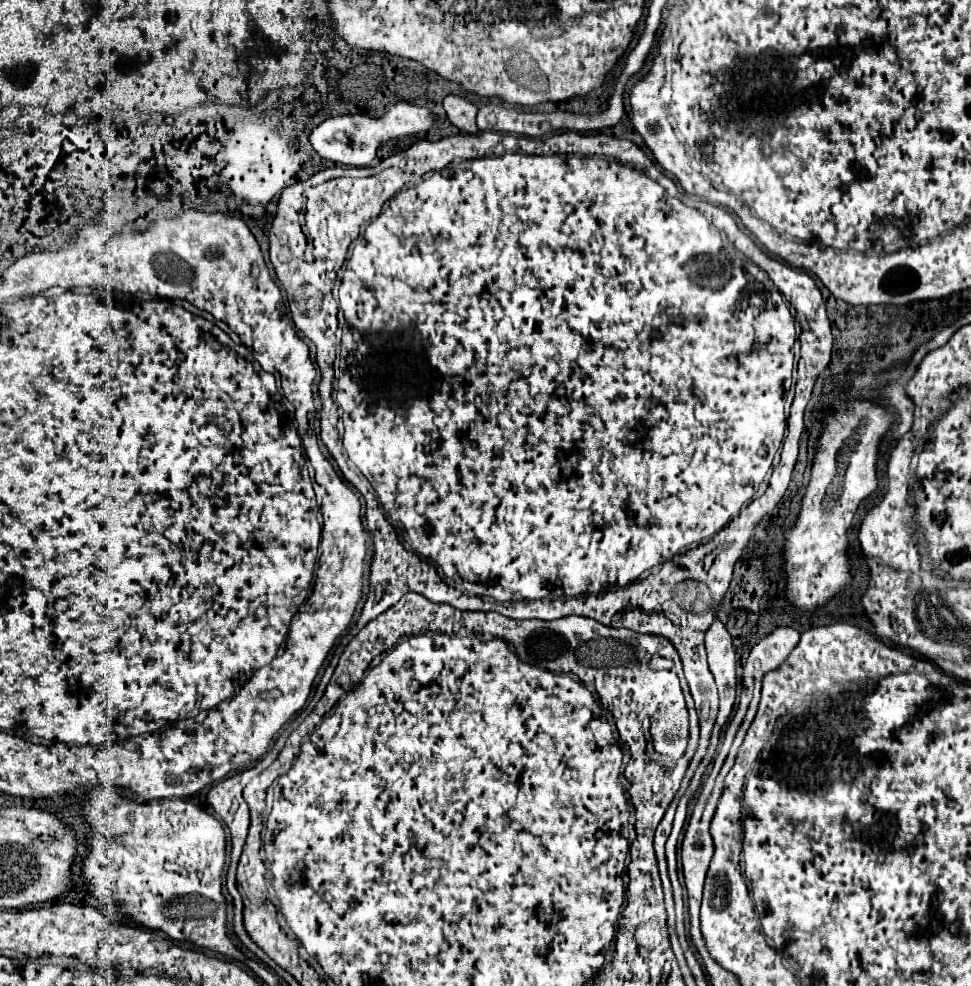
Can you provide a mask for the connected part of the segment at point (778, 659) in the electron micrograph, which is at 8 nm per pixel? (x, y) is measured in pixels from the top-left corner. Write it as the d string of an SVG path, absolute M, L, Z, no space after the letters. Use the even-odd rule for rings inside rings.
M776 627L770 635L766 635L762 641L758 641L744 665L744 673L752 677L752 685L744 683L748 687L746 693L752 693L756 685L760 685L762 675L780 667L790 651L796 647L800 640L800 633L794 627Z

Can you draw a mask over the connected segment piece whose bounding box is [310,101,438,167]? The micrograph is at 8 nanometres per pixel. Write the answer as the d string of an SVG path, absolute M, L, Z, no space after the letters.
M398 101L396 105L388 107L382 117L366 117L366 115L330 117L312 129L310 143L314 151L324 159L330 159L334 163L348 165L348 167L368 167L376 159L378 149L386 141L406 137L406 135L426 135L436 127L436 123L438 123L438 117L428 107L418 107L418 105Z

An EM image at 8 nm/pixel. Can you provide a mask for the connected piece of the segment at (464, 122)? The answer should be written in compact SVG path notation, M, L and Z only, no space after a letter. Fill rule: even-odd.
M446 95L444 97L444 109L448 119L462 131L462 133L478 133L476 127L476 113L478 107L470 101L466 101L460 95Z

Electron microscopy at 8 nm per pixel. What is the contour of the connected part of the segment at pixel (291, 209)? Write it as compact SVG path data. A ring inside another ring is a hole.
M568 131L568 133L556 133L556 135L552 135L552 137L548 137L548 139L530 139L530 137L516 137L516 135L504 135L504 133L478 133L478 135L452 135L452 137L444 137L444 139L438 139L438 141L416 141L416 143L414 143L414 145L412 145L412 147L410 147L410 149L406 149L406 151L404 151L404 152L403 152L403 153L402 153L402 155L396 155L396 159L392 159L392 163L394 163L394 165L390 165L390 167L386 167L386 169L384 169L384 171L382 171L382 173L378 173L378 175L372 175L372 177L366 177L366 178L350 178L350 177L347 177L347 176L345 176L345 175L344 175L344 171L345 171L345 168L344 168L344 167L341 167L341 166L334 166L334 167L332 167L332 168L327 168L327 169L325 169L325 170L322 170L322 171L320 171L320 172L318 172L318 173L316 173L316 174L315 174L315 175L313 175L313 176L312 176L312 177L310 177L310 178L309 178L309 179L308 179L308 180L307 180L307 181L305 181L305 182L303 182L303 183L302 183L302 185L292 185L292 187L288 187L288 189L286 189L286 191L282 191L282 197L280 197L280 203L278 203L278 213L276 213L276 217L274 217L274 223L272 223L272 227L270 227L270 261L272 261L272 265L274 265L274 271L276 271L276 277L278 277L278 281L280 281L280 285L282 285L282 287L284 287L284 291L286 291L286 297L288 297L288 305L290 305L290 311L292 311L292 319L294 319L294 325L296 325L296 327L298 327L298 329L300 329L300 331L302 331L302 333L304 333L304 335L306 335L306 337L310 337L310 339L312 339L312 341L314 341L314 343L316 343L316 349L318 349L318 355L316 355L316 361L318 361L318 367L320 367L320 371L322 371L322 381L320 381L320 397L322 397L322 405L324 405L324 407L322 407L322 419L320 419L320 425L322 425L322 433L320 433L320 437L322 437L322 441L324 441L324 445L326 445L326 447L328 447L328 451L330 451L330 455L332 455L332 457L334 457L334 461L336 461L336 463L338 463L338 467L340 467L340 469L342 469L342 473L344 473L344 477L346 477L346 479L348 479L348 481L350 481L350 483L352 483L352 485L354 485L354 487L356 487L356 489L358 489L358 491L360 491L360 493L362 493L362 495L364 495L364 499L366 499L366 519L368 519L368 529L370 529L370 531L372 531L372 535L374 535L374 559L372 559L372 571L370 571L370 591L368 591L368 599L366 599L366 605L364 605L364 609L362 609L362 615L360 615L360 619L358 619L358 623L356 623L356 627L352 627L352 631L350 631L350 633L352 633L352 635L356 635L356 633L358 633L358 631L360 631L360 629L362 629L362 627L366 627L366 625L368 625L368 623L370 623L370 621L372 621L372 619L376 619L376 617L378 617L378 615L380 615L380 613L384 613L384 611L386 611L386 609L390 609L390 607L392 607L392 605L394 605L394 603L398 603L398 601L400 601L400 597L402 597L402 595L406 595L406 593L408 593L408 591L414 591L414 593L420 593L420 595L422 595L422 591L418 591L418 589L422 589L422 587L420 587L420 583L418 583L418 581L416 581L416 577L426 577L426 575L424 575L424 571L426 571L426 569L416 569L416 567L420 567L420 565L424 565L424 567L438 567L438 573L440 573L440 575L446 575L446 577L448 577L448 579L446 579L446 581L444 581L444 579L440 579L440 575L438 575L438 577L436 577L436 589L434 589L434 591L438 591L438 593L436 593L436 595L438 595L438 597L434 597L434 601L440 601L440 603L446 603L446 605L448 605L448 603L450 603L450 605L452 605L452 607L456 607L456 609L460 609L460 611L464 611L464 609L466 609L466 611L496 611L496 613L500 613L500 615L504 615L504 617L512 617L512 619L532 619L532 617L536 617L536 619L544 619L544 621L552 621L552 619L560 619L560 617L568 617L568 615L584 615L584 617L592 617L592 619L596 619L596 621L600 621L600 623L602 623L602 625L608 625L608 627L616 627L616 629L620 629L620 627L626 627L626 629L632 629L632 631L636 631L636 633L646 633L646 635L662 635L662 637L666 637L666 639L668 639L668 641L670 641L670 643L672 643L672 645L674 645L674 647L676 647L676 651L680 651L680 647L688 647L688 649L686 649L686 651L688 651L688 653L690 653L690 651L692 651L692 653L694 653L694 655L686 655L686 657L690 657L690 659L684 659L684 661L694 661L694 663L696 663L696 667L688 667L688 665L684 665L684 663L682 663L682 667L684 667L684 675L686 675L686 681L688 681L688 685L690 685L690 691L692 691L692 697L694 697L694 701L696 701L696 703L698 703L698 701L716 701L716 703L714 703L714 709L710 709L710 713L700 713L700 711L698 711L698 719L700 719L700 741L698 741L698 749L696 749L696 751L698 751L698 755L696 755L696 757L694 757L694 759L692 759L692 763L690 763L690 767L696 767L696 765L698 765L698 759L700 759L700 757L702 757L702 753L704 753L704 751L706 751L706 747L708 747L708 737L710 737L710 729L712 729L712 725L714 725L714 719L716 719L716 711L718 711L718 693L716 693L716 685L714 685L714 677L712 677L712 673L710 673L710 669L704 669L704 665L706 665L706 667L708 667L708 663L704 663L704 661L706 661L706 651L704 651L704 633L706 633L706 631L708 631L708 627L710 627L710 625L712 625L712 619L716 619L716 611L718 611L718 609L720 609L720 605L722 605L722 599L724 599L724 595L726 595L726 591L728 591L728 587L730 587L730 581L732 581L732 571L734 571L734 565L736 565L736 561L738 561L738 559L740 559L740 557L742 557L742 551L744 551L744 547L746 547L746 545L748 545L748 543L750 543L750 539L752 539L752 533L754 533L754 529L756 529L756 525L758 525L758 523L760 523L760 521L762 521L762 517L764 517L764 515L768 515L768 513L772 513L772 509L774 509L774 507L776 507L776 505L778 505L778 503L780 503L780 499L782 499L782 497L784 497L784 494L785 494L785 491L786 491L786 490L787 490L787 488L788 488L788 485L789 485L789 483L790 483L790 481L791 481L791 477L792 477L792 472L793 472L793 469L794 469L794 467L795 467L795 464L796 464L796 462L797 462L797 458L798 458L798 454L799 454L799 441L800 441L800 438L801 438L801 435L802 435L802 433L803 433L803 431L804 431L804 407L806 407L806 403L808 403L808 401L810 401L810 395L812 395L812 387L814 387L814 383L816 383L816 379L818 379L818 375L820 375L820 373L822 373L822 371L824 371L824 369L826 369L826 368L827 368L827 367L828 367L828 365L829 365L829 363L830 363L830 353L832 353L832 343L830 343L830 341L832 341L832 333L830 333L830 323L828 323L828 315L826 315L826 305L824 305L824 300L825 300L825 304L826 304L826 295L832 295L832 293L830 293L830 291L829 291L829 289L826 289L826 287L824 287L824 284L823 284L823 288L824 288L824 289L823 289L823 288L821 288L821 289L818 289L818 287L816 287L816 284L817 284L817 280L820 280L820 279L818 279L818 278L817 278L817 277L816 277L816 276L815 276L815 282L816 282L816 283L814 283L814 279L812 279L812 277L813 277L813 276L814 276L814 275L812 275L812 274L811 274L811 273L810 273L810 272L808 272L808 271L805 271L805 272L807 272L807 273L804 273L804 271L798 271L798 269L792 269L792 267L788 267L788 265L784 265L784 263L780 263L780 261L776 261L776 259L772 259L772 257L768 257L768 255L766 255L766 253L767 253L767 254L769 254L769 253L768 253L768 251L766 251L766 250L765 250L765 249L764 249L764 248L763 248L763 247L762 247L762 246L761 246L761 245L760 245L760 243L759 243L759 242L758 242L758 240L757 240L757 239L755 239L755 238L754 238L754 236L753 236L753 235L752 235L752 234L754 234L754 233L750 233L750 231L748 231L748 229L746 229L746 227L744 227L744 224L743 224L743 223L742 223L742 221L740 221L740 217L738 217L738 215L736 215L736 214L735 214L735 213L734 213L734 212L732 212L732 211L730 211L730 209L725 209L725 208L723 208L723 207L720 207L720 205L714 205L714 203L710 203L710 202L709 202L709 201L706 201L706 199L704 199L704 197L701 197L701 198L700 198L700 197L697 197L697 196L694 196L694 202L682 202L682 201L681 201L681 200L680 200L680 199L678 199L678 197L672 197L672 195L670 195L670 193L668 193L668 191L664 191L664 187L660 187L660 183L656 183L656 181L654 181L654 179L652 179L652 177L650 177L650 173L652 173L652 171L656 171L656 167L654 167L654 165L652 165L652 161L650 161L650 159L648 159L648 155L646 155L646 153L644 153L644 151L642 151L642 149L640 149L640 147L638 147L638 145L634 145L634 143L632 143L632 141L628 141L628 139L616 139L616 137L610 137L610 135L590 135L590 137L584 137L584 135L578 135L578 133L572 133L572 131ZM302 209L304 209L304 227L306 227L306 233L310 233L310 235L312 235L312 253L310 253L310 255L306 255L306 245L308 245L308 241L306 241L306 233L304 233L304 231L302 231L302 225L300 225L300 213L302 213ZM739 243L744 243L744 253L746 253L746 255L748 255L748 247L752 247L752 243L755 243L755 245L756 245L756 246L758 246L758 247L759 247L759 248L760 248L760 249L761 249L761 250L763 250L763 251L764 251L764 252L765 252L765 253L762 253L762 251L760 251L760 249L758 249L758 247L756 247L756 259L752 259L752 261L754 261L754 263L760 263L760 267L764 267L764 271L768 271L768 275L770 275L770 279L772 279L772 281L774 281L774 283L776 283L776 285L774 285L774 283L772 283L772 281L770 281L770 279L768 279L768 275L766 275L766 273L764 273L764 271L762 271L762 269L760 269L760 267L758 267L758 265L754 265L754 263L752 263L752 261L750 261L750 259L746 259L746 257L744 257L744 255L742 255L742 251L736 251L736 249L739 249ZM338 313L344 313L344 335L342 335L342 351L340 351L340 371L338 371L338 403L340 403L340 407L342 407L342 421L344 421L344 447L342 447L342 437L340 437L340 431L338 431L338 419L340 419L340 415L338 415L338 407L336 407L336 403L332 403L332 383L334 383L334 375L332 375L332 359L336 359L336 331L337 331L337 329L338 329L338 326L339 326L339 322L338 322L338 318L337 318L337 316L336 316L336 315L338 315ZM718 531L720 531L720 539L718 539L718 551L722 551L722 553L718 553L718 551L708 551L708 541L710 541L710 539L712 539L712 537L714 537L714 535L716 535L716 533L718 533ZM710 553L718 553L718 555L716 555L716 557L714 557L714 561L712 561L712 565L710 565L710 567L708 567L708 569L704 569L704 559L706 559L706 555L710 555ZM438 579L440 579L440 583L448 583L448 581L452 581L452 583L454 583L454 585L444 585L444 587L448 587L448 591L444 591L444 593L442 593L442 587L438 587L438 585L440 585L440 583L438 583Z

